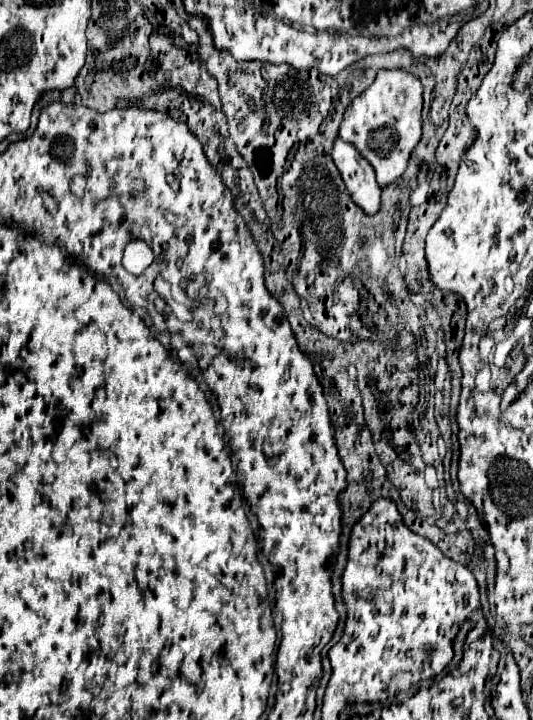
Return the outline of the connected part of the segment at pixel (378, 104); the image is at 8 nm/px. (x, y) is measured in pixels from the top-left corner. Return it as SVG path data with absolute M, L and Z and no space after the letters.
M381 69L371 87L367 87L351 109L345 111L339 137L357 147L357 151L373 165L381 187L397 181L409 161L413 147L421 139L421 109L423 85L417 75L403 69Z

